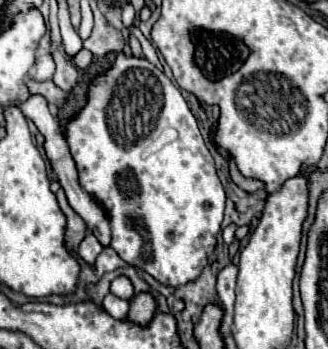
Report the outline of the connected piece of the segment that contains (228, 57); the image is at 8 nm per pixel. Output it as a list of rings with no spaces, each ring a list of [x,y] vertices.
[[[196,29],[194,39],[194,61],[202,69],[204,77],[210,81],[224,79],[242,67],[246,61],[246,45],[228,35]]]

